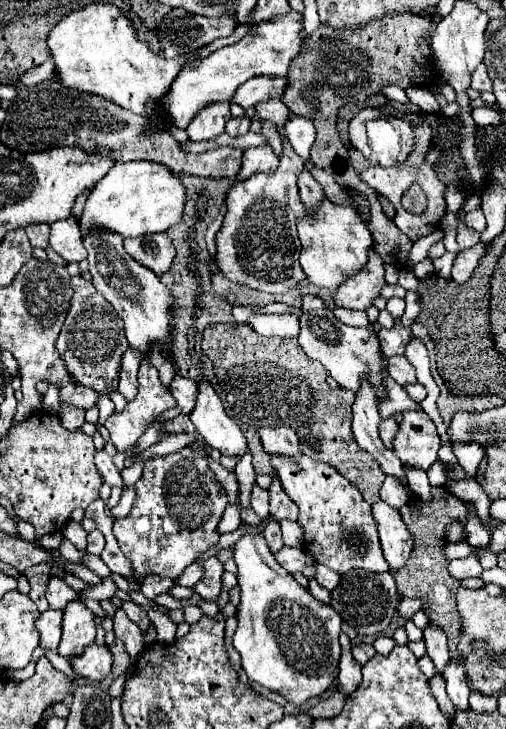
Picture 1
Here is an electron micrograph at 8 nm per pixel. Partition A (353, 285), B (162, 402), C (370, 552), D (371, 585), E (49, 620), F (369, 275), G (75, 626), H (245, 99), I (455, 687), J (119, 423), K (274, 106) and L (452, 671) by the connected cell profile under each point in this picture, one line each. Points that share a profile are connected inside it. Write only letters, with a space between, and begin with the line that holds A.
A F
B J
C
D
E
G
H
I L
K

